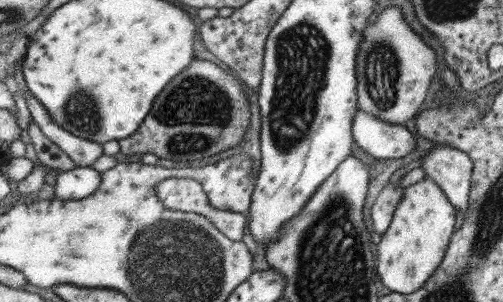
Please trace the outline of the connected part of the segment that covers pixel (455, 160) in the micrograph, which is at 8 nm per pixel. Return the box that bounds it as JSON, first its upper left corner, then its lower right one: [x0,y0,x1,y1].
[421,143,471,221]

